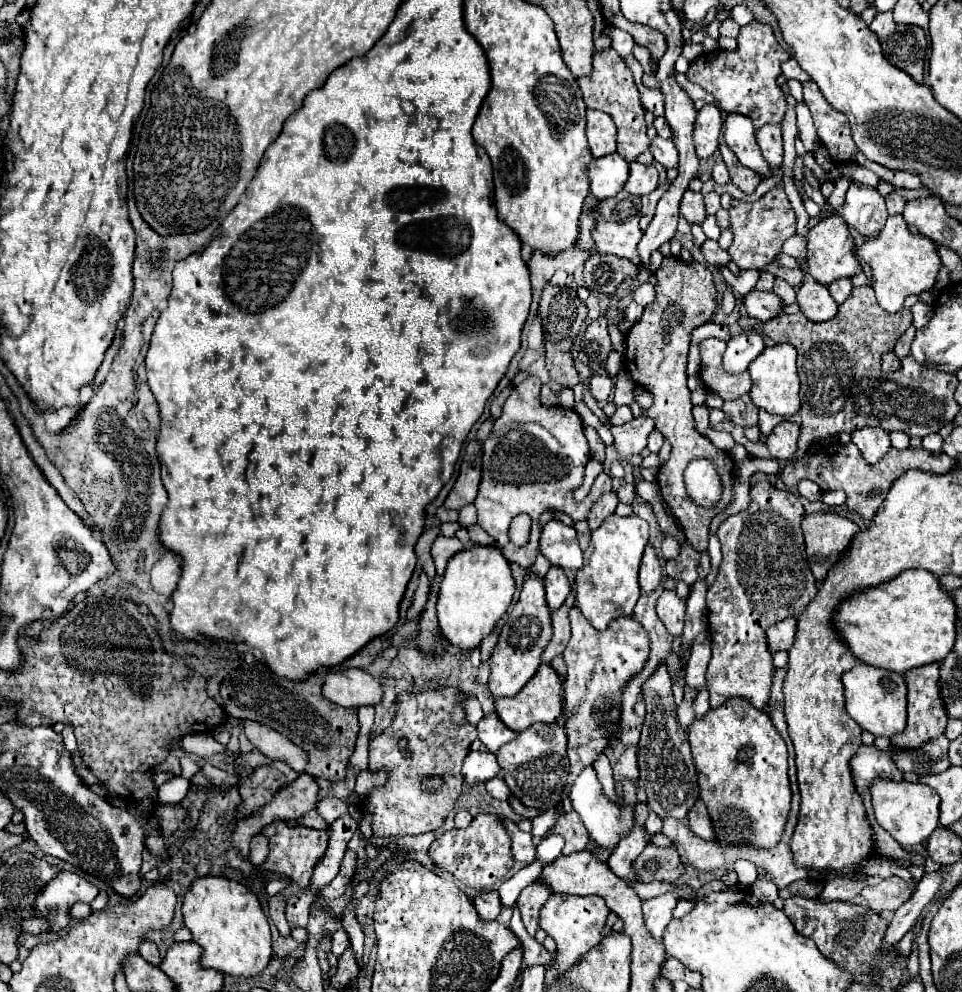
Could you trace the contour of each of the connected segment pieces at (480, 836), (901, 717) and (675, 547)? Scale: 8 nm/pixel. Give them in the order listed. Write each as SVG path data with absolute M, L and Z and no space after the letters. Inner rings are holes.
M478 814L468 828L450 830L450 832L444 832L440 838L436 838L430 846L430 856L438 868L448 870L460 882L476 890L484 890L484 888L494 888L504 882L506 872L514 864L510 846L512 846L510 832L504 828L500 816Z
M856 664L842 674L846 710L862 730L874 736L892 736L906 728L906 686L902 674L880 670L868 664Z
M666 534L666 536L664 536L664 540L662 540L662 548L660 548L660 552L662 552L662 556L664 556L666 560L676 558L676 556L678 556L678 552L680 552L680 542L678 542L674 536Z

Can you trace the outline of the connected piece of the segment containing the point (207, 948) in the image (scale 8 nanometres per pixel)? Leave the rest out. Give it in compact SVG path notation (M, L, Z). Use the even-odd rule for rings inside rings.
M198 878L182 904L184 926L192 932L192 940L202 948L200 966L230 976L256 976L272 960L270 924L254 892L228 878Z

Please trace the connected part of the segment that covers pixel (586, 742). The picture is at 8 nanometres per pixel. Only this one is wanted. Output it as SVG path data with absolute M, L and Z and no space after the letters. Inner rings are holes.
M574 606L570 610L572 636L564 650L568 666L564 682L564 730L568 736L570 776L562 792L562 798L570 794L570 786L582 768L592 766L596 758L610 746L610 740L620 738L620 704L624 686L644 668L650 654L650 638L640 622L634 618L616 618L604 632L596 630L582 612ZM616 726L616 728L614 728ZM616 730L616 734L614 734Z

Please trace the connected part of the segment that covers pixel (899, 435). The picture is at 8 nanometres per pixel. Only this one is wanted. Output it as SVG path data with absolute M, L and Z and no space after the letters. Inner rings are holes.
M890 432L890 442L898 450L906 450L910 446L910 436L904 432Z

